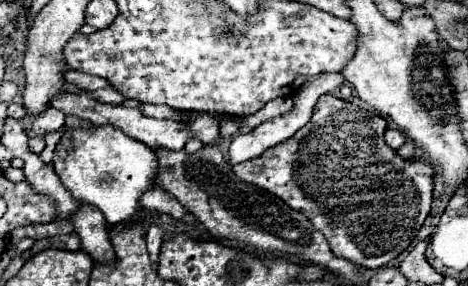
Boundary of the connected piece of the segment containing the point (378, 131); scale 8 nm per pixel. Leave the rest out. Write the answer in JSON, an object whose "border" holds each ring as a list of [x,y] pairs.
{"border":[[[322,95],[314,107],[312,119],[294,137],[270,147],[270,151],[260,157],[234,165],[232,169],[236,177],[282,197],[288,207],[302,211],[310,221],[332,221],[334,225],[326,225],[322,233],[326,233],[336,257],[344,257],[364,269],[378,269],[398,257],[416,237],[430,213],[434,193],[434,165],[420,159],[402,159],[386,145],[384,131],[386,119],[378,113],[346,103],[334,95]]]}

